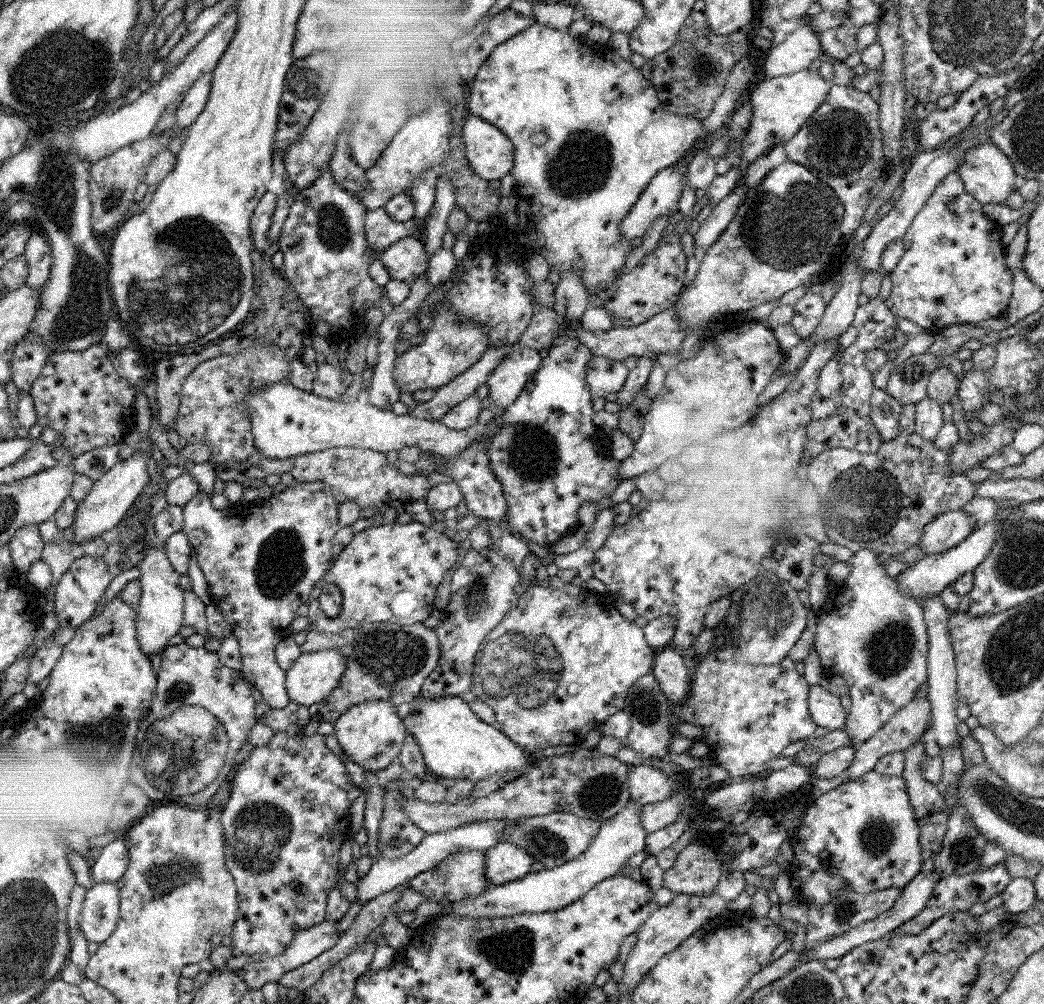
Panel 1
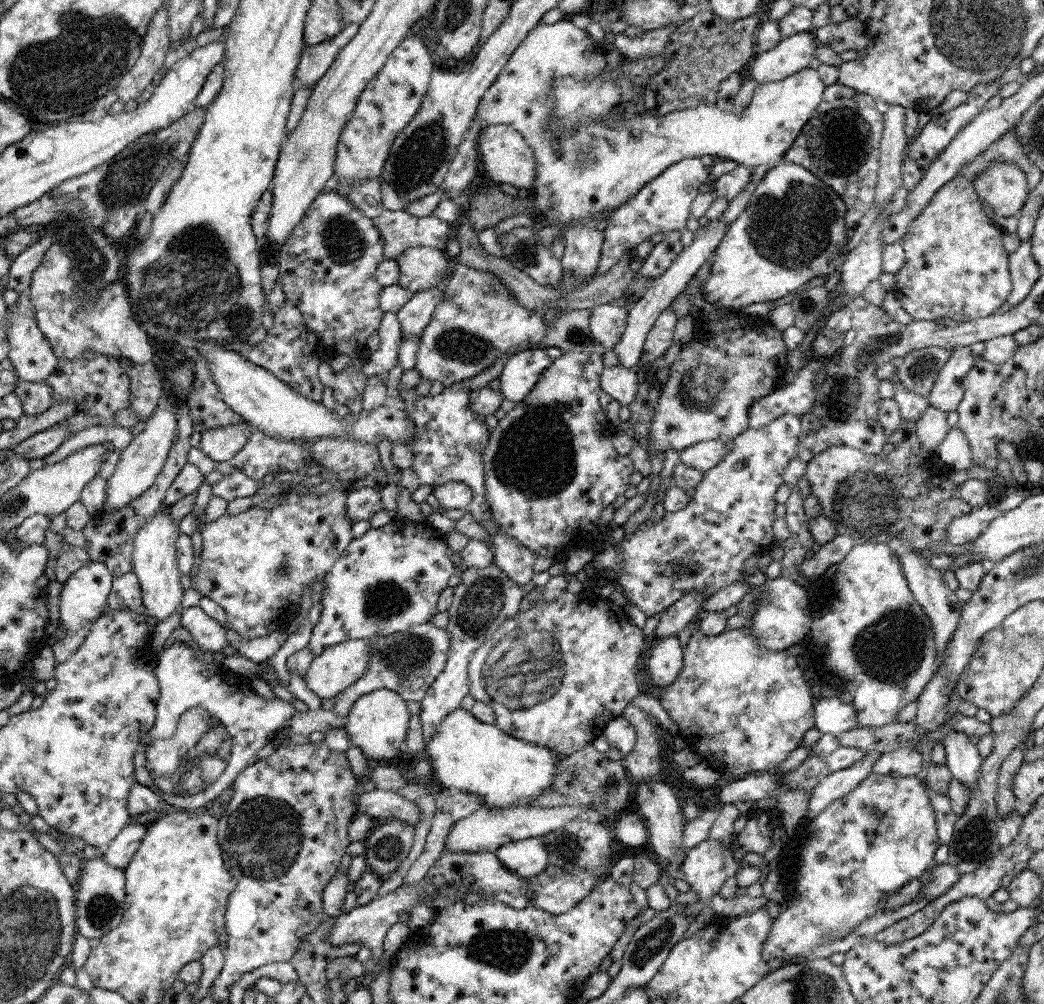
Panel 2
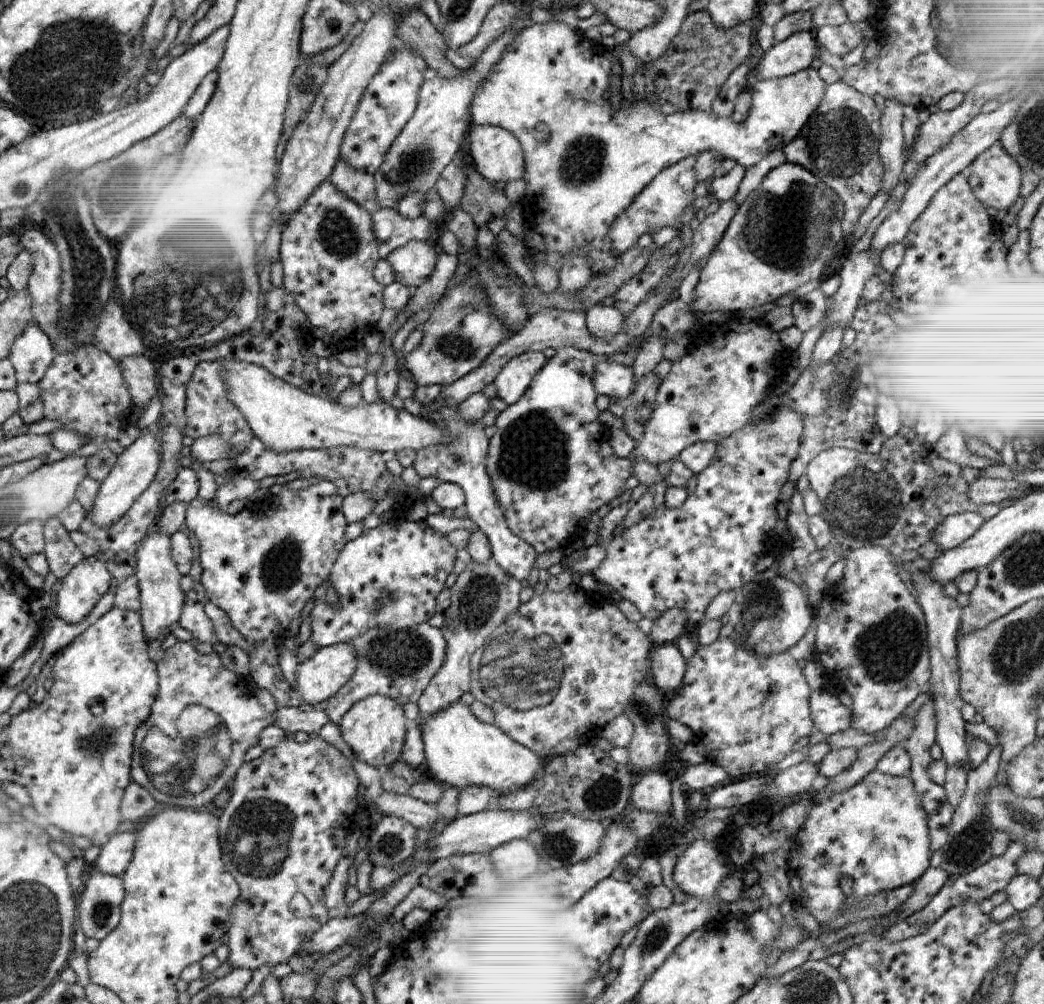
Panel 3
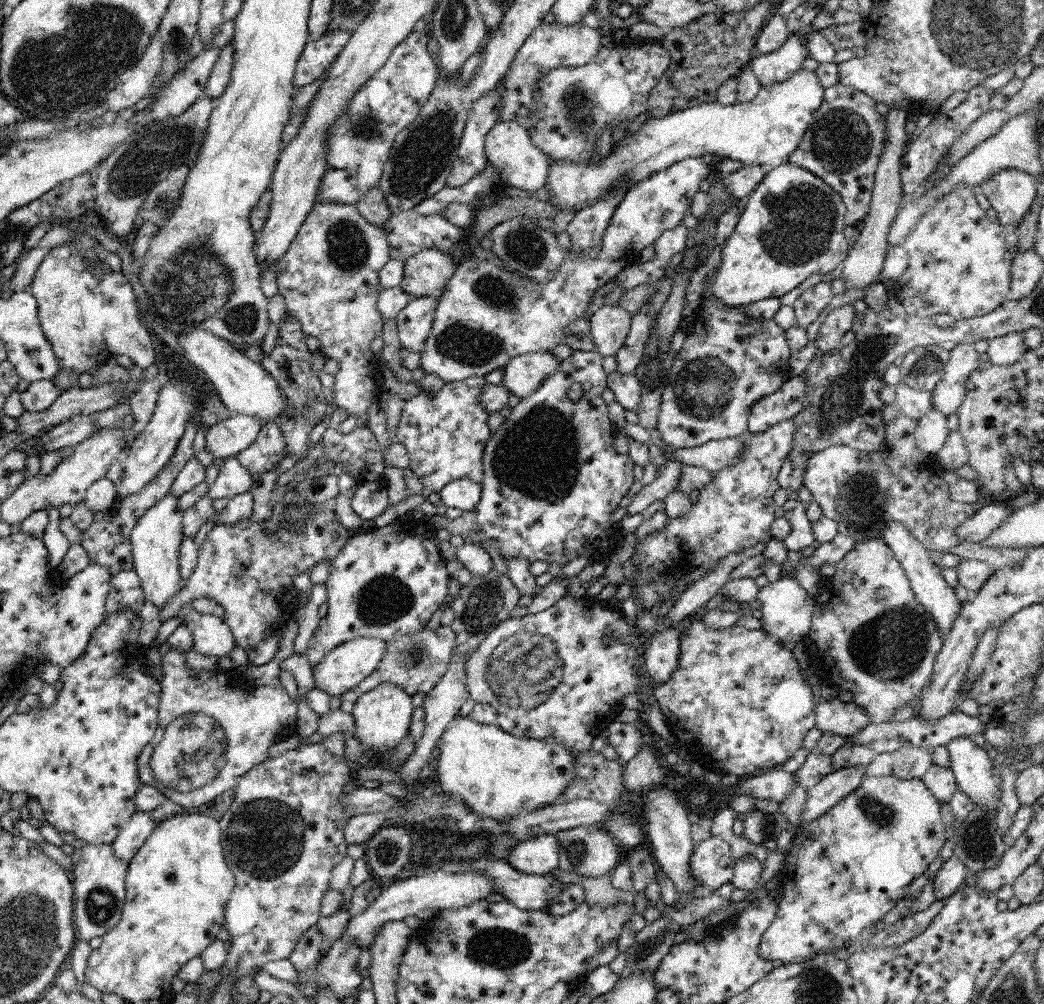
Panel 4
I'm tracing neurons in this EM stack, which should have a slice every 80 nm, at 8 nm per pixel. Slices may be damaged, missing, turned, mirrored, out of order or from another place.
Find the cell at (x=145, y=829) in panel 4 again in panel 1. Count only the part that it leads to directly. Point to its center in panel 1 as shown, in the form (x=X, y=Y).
(x=113, y=863)

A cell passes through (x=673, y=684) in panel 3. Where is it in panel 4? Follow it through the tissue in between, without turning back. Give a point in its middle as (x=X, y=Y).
(x=662, y=656)

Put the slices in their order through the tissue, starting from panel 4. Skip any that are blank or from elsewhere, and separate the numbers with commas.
4, 2, 3, 1

